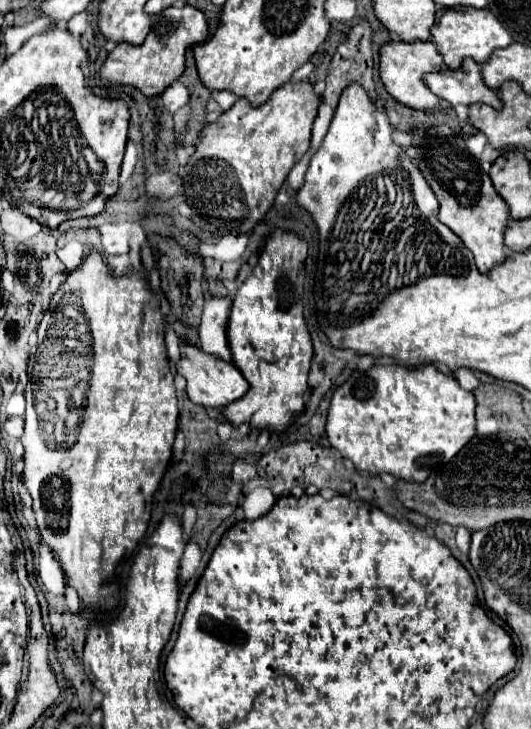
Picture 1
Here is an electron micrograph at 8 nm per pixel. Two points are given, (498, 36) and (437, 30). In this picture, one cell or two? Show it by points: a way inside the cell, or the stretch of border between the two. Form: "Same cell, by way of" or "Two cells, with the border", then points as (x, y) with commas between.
Same cell, by way of (494, 28), (472, 35)

